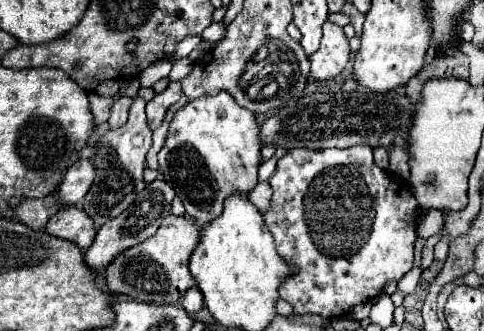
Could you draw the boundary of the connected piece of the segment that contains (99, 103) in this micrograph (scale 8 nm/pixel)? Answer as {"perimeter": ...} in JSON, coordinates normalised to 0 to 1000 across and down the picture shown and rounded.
{"perimeter":[[[194,278],[182,284],[182,302],[186,302],[186,338],[190,338],[190,350],[194,350],[194,369],[198,369],[198,375],[219,369],[236,302],[231,302],[231,296],[211,296],[211,290],[194,284]]]}

